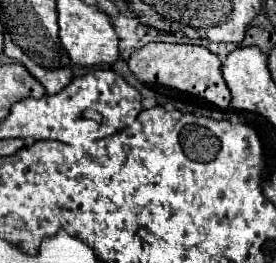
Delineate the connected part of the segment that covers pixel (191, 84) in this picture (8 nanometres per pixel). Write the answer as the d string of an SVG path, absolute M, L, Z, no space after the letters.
M149 43L129 57L129 69L143 83L157 83L189 95L197 95L219 109L227 109L231 103L229 87L221 75L221 61L203 45Z

